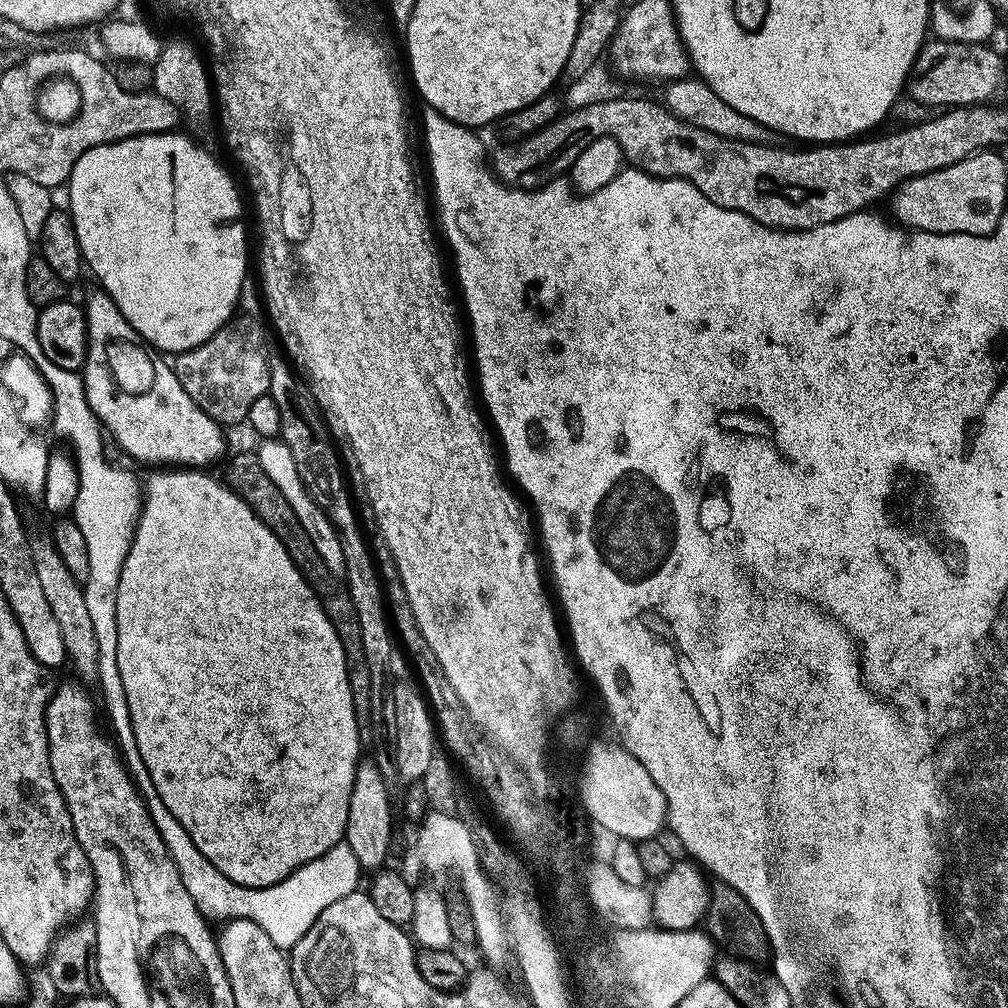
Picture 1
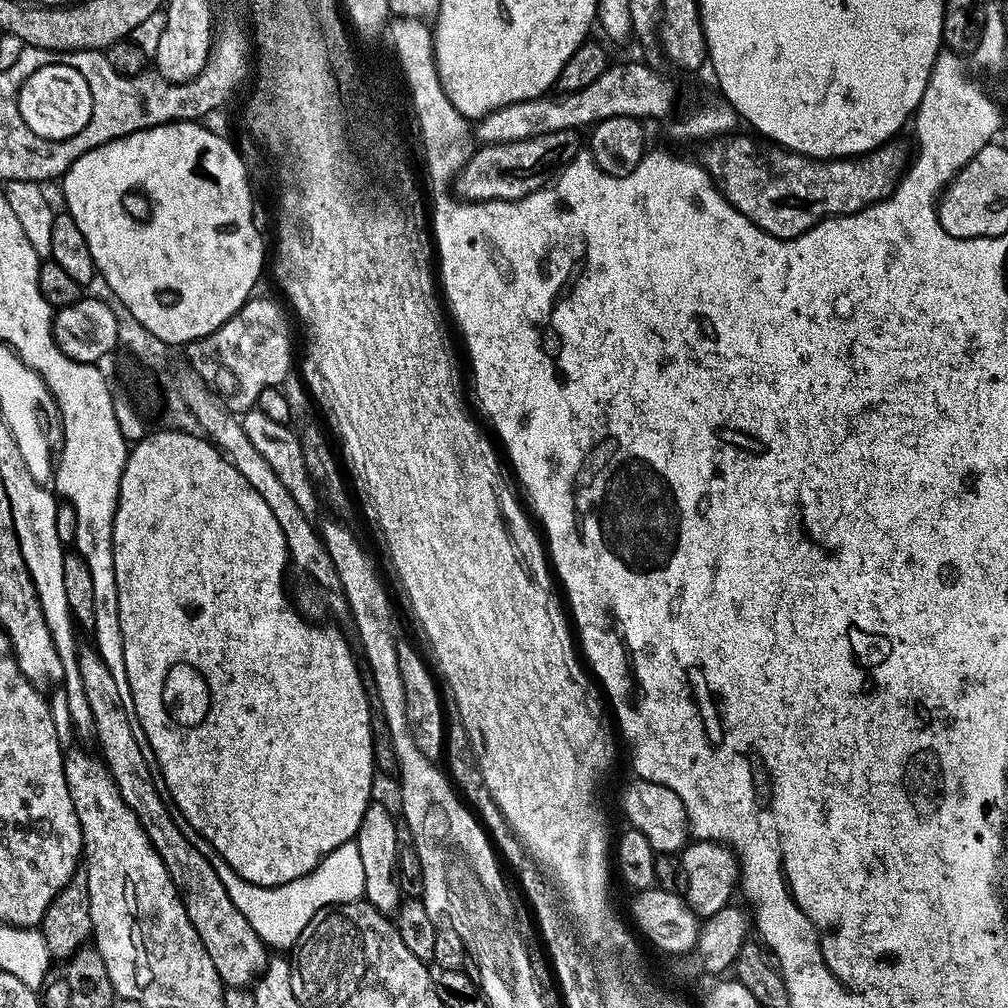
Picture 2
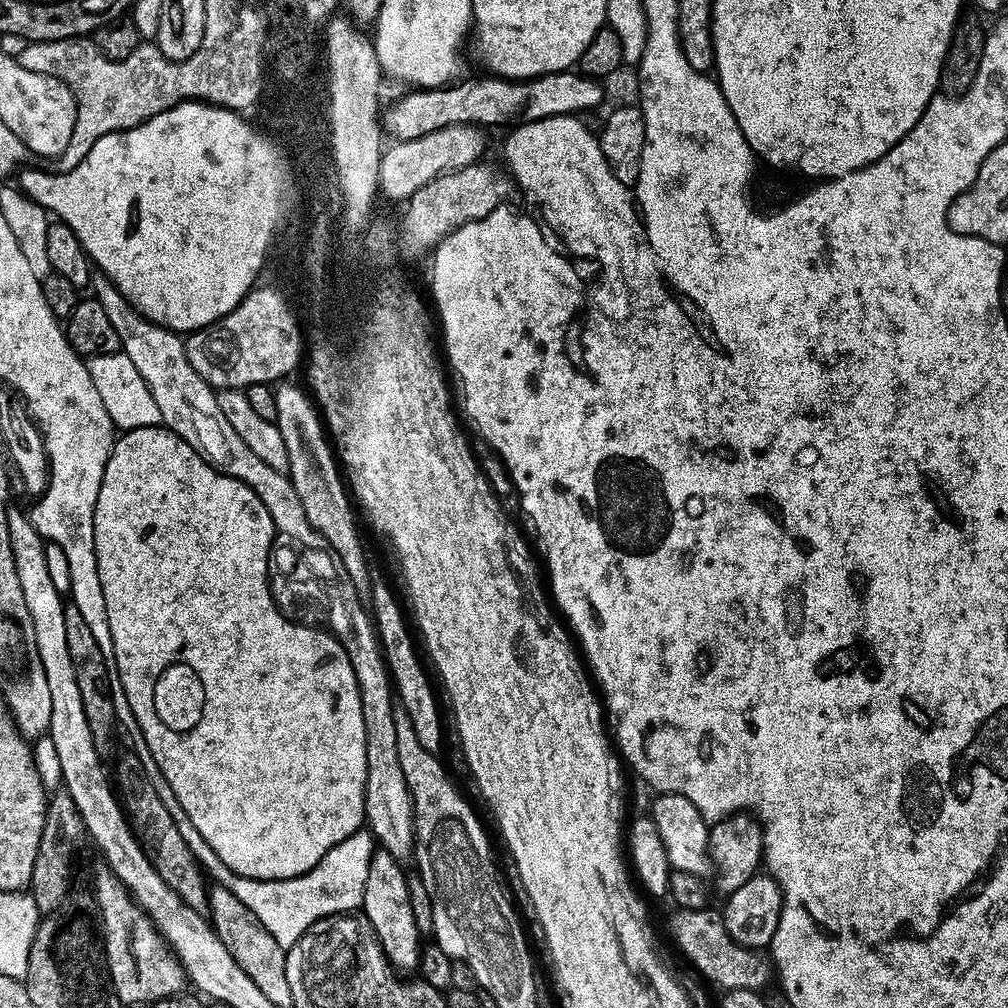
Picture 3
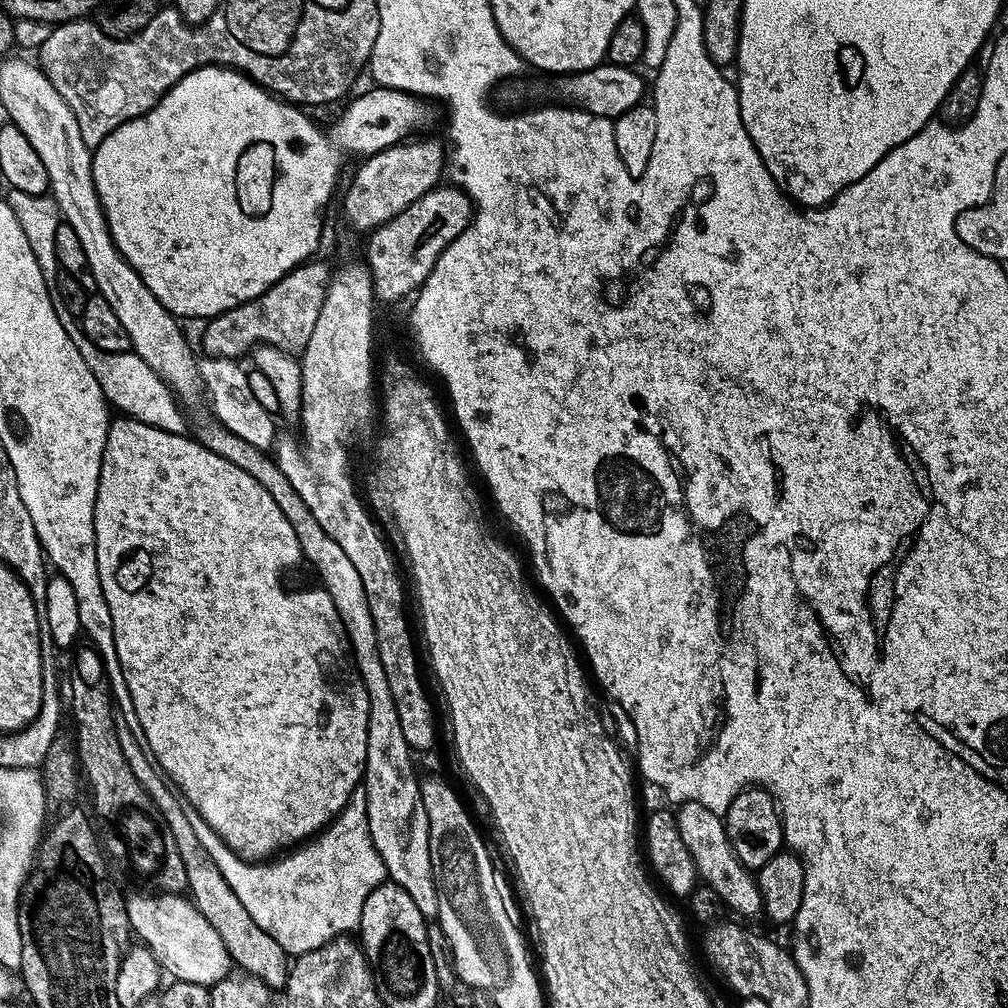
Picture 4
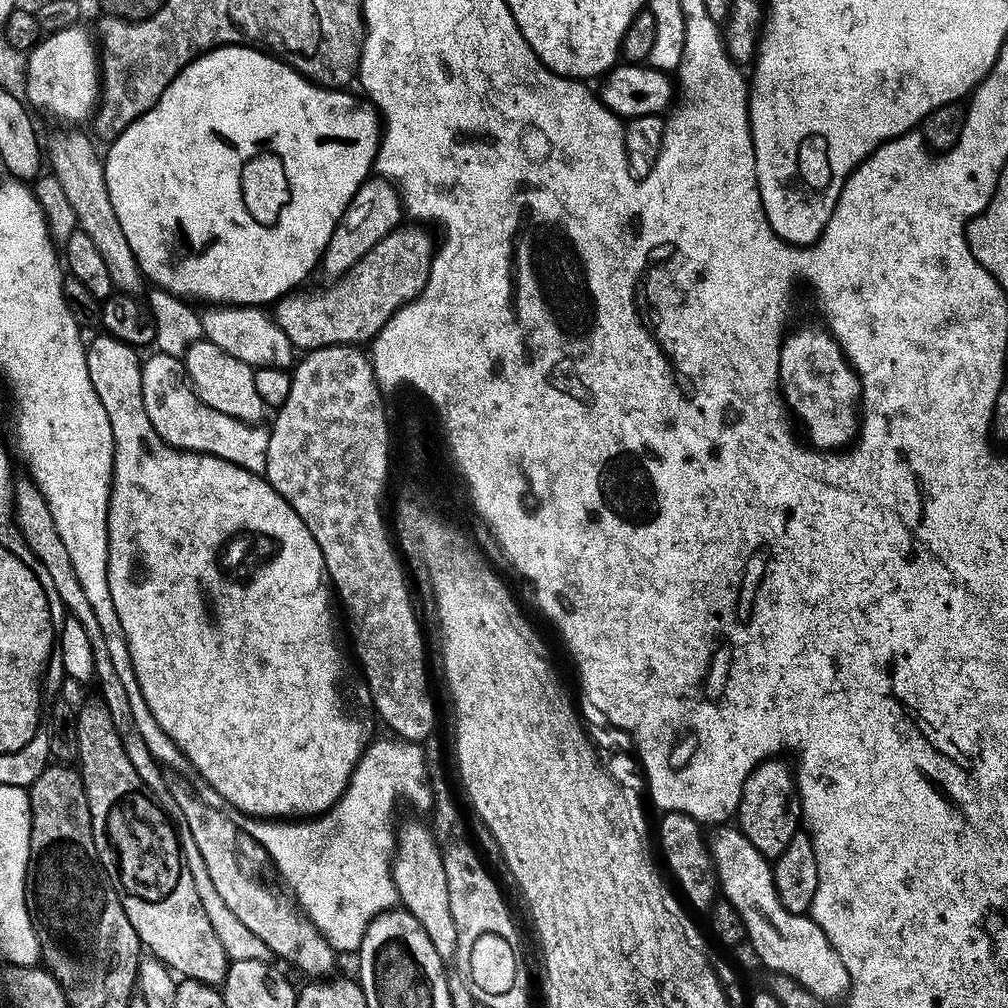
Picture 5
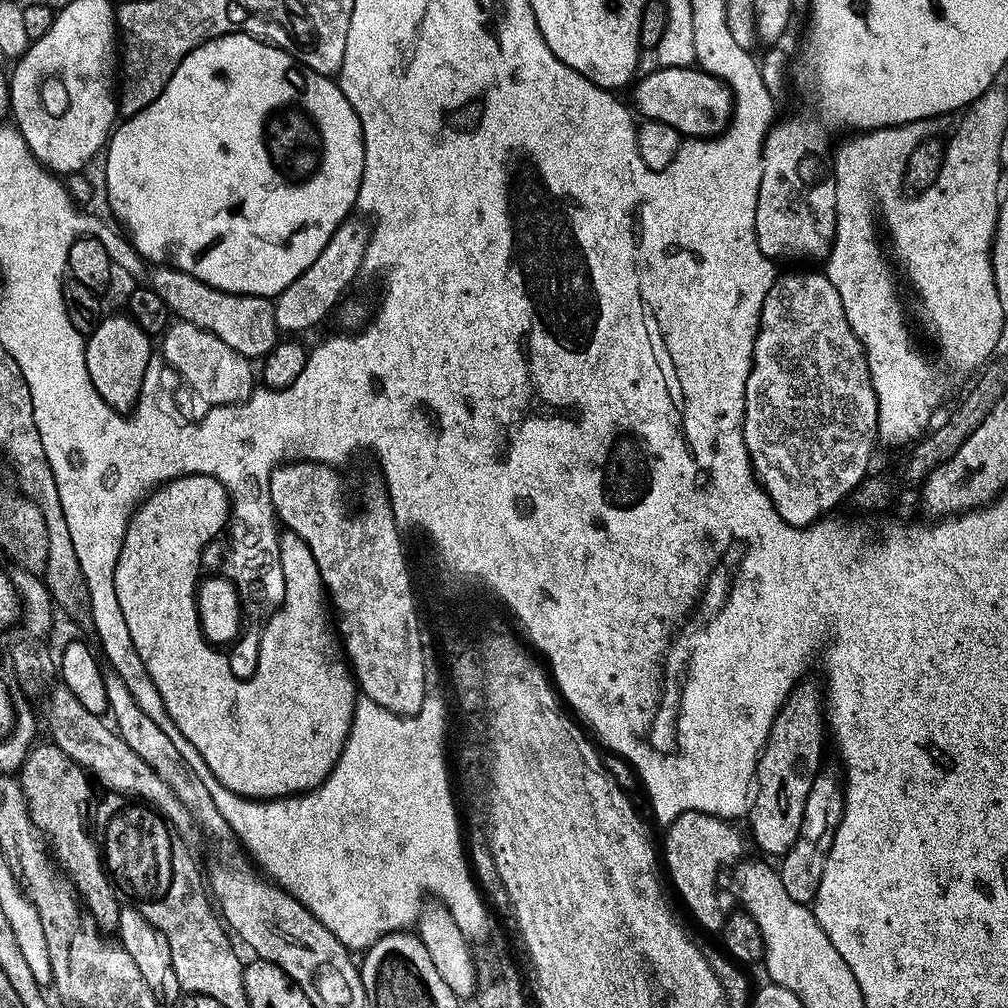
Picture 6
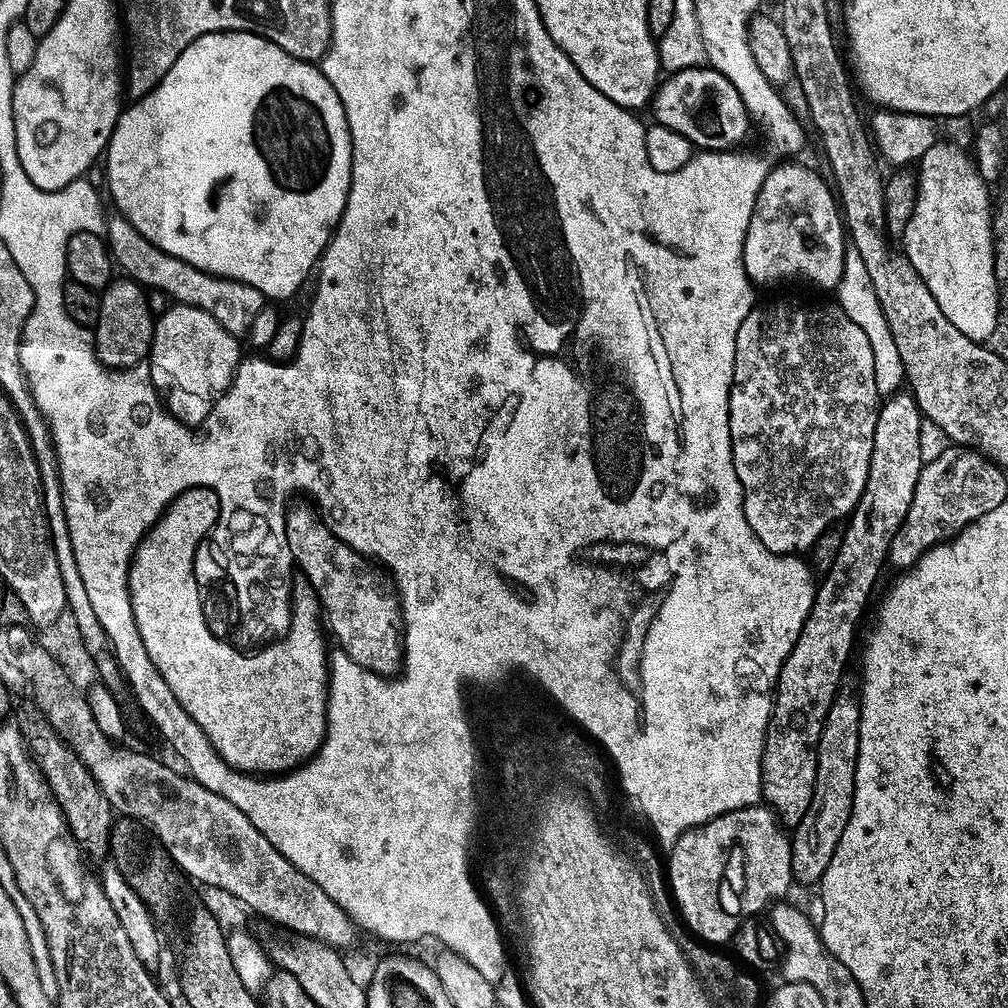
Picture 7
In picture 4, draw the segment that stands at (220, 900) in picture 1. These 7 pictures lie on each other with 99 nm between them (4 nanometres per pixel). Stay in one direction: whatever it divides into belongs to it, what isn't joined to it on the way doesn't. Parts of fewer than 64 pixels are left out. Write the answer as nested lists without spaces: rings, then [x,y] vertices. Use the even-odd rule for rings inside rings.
[[[357,790],[339,816],[315,838],[279,858],[248,862],[242,868],[231,867],[224,877],[230,890],[238,894],[238,902],[246,906],[250,918],[289,957],[318,950],[331,940],[355,933],[366,898],[386,880],[384,863],[370,838],[363,791]]]

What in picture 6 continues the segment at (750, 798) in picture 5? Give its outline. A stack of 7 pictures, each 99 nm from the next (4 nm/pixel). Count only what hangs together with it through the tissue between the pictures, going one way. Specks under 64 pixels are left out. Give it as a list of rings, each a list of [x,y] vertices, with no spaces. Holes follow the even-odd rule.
[[[811,678],[796,685],[786,703],[774,718],[768,740],[756,761],[754,795],[746,812],[752,827],[752,840],[765,852],[765,857],[785,856],[800,836],[806,798],[820,768],[820,751],[826,740],[826,708],[822,703],[822,688]]]

